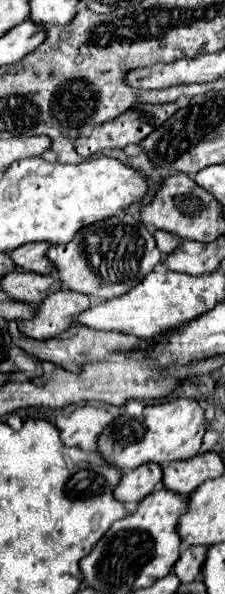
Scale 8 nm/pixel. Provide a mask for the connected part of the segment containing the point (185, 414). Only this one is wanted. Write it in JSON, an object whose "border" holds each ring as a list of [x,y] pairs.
{"border":[[[175,398],[173,402],[167,404],[145,406],[143,414],[137,418],[119,414],[113,426],[109,426],[101,434],[97,452],[101,452],[101,456],[105,456],[109,464],[119,466],[121,470],[137,468],[147,462],[157,462],[165,466],[175,460],[193,458],[203,444],[205,430],[207,430],[207,420],[201,404],[193,398]]]}

